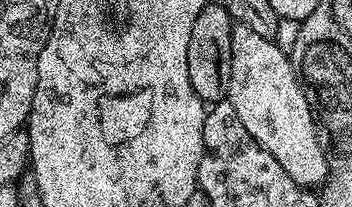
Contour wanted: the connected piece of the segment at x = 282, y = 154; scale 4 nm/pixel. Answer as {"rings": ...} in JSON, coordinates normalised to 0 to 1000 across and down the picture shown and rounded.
{"rings":[[[685,111],[662,126],[659,367],[642,478],[665,507],[676,585],[699,604],[699,643],[813,816],[849,903],[898,913],[918,889],[932,855],[932,754],[821,251],[804,246],[781,188],[733,179],[722,140]]]}

